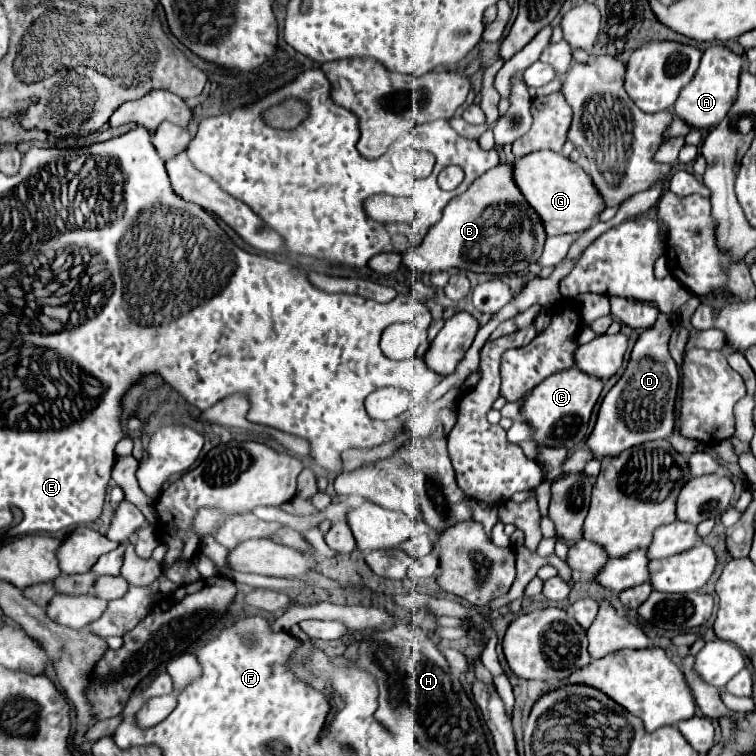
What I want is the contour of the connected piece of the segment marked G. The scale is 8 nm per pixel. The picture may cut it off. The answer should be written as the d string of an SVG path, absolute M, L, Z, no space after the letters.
M539 150L531 152L525 158L515 162L515 184L527 198L527 202L535 208L535 212L541 216L547 236L557 236L557 234L581 234L587 228L591 228L601 212L605 210L601 194L595 190L595 184L591 182L591 176L577 166L571 158L559 154L559 152L549 152L549 150Z

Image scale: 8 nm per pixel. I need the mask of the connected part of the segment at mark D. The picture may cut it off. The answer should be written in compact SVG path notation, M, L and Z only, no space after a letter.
M661 314L659 320L639 336L623 376L603 398L595 428L585 440L585 448L593 454L593 458L601 460L605 456L615 456L631 446L669 438L673 434L675 400L679 396L679 368L669 356L667 344L675 324L677 314Z

